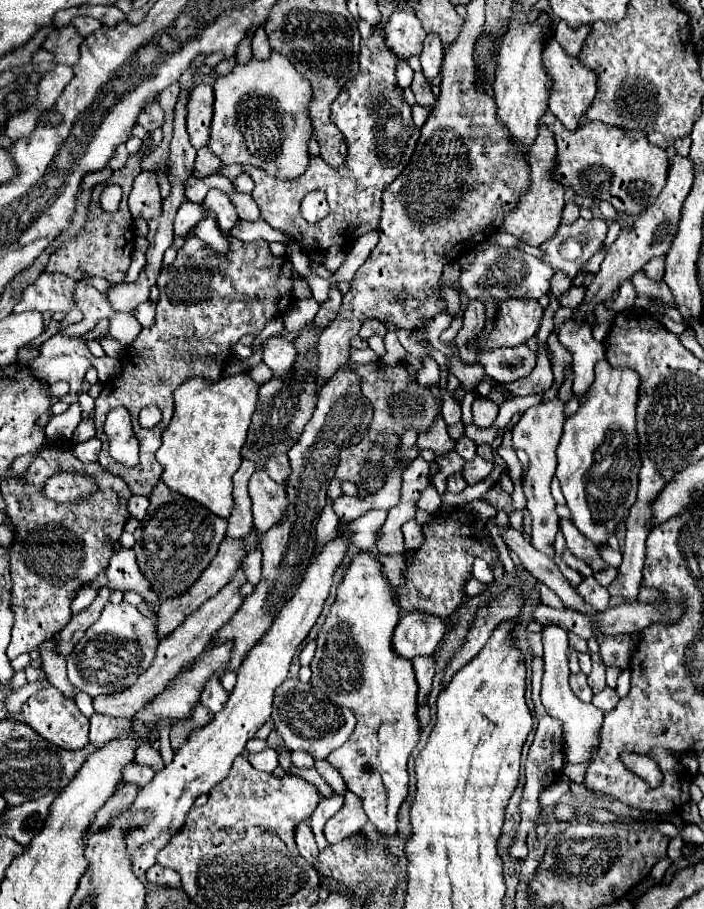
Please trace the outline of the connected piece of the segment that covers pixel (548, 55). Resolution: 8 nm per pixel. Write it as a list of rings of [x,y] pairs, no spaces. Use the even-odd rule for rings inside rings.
[[[551,39],[543,51],[543,63],[549,71],[549,75],[553,77],[553,91],[549,97],[549,111],[569,129],[577,129],[579,121],[583,119],[589,103],[595,99],[595,91],[597,91],[597,75],[595,71],[589,71],[589,67],[585,63],[581,63],[579,57],[571,57],[567,55],[567,51],[555,41]]]

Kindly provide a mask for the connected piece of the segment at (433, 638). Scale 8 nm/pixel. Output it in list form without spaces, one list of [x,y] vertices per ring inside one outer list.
[[[403,613],[393,631],[393,651],[403,659],[431,655],[447,629],[445,619],[427,613]]]

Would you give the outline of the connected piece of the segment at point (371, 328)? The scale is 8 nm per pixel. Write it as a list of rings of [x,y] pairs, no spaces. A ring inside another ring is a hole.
[[[367,319],[367,321],[363,323],[361,331],[359,331],[359,337],[363,337],[363,339],[369,339],[369,337],[373,337],[373,335],[383,337],[385,333],[387,333],[387,329],[385,329],[385,325],[383,325],[381,321],[377,321],[377,319]]]

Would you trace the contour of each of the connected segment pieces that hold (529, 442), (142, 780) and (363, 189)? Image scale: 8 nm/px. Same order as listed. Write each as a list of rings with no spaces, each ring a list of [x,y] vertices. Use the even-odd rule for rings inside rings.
[[[543,399],[539,405],[529,407],[523,415],[521,421],[513,429],[513,447],[523,449],[529,455],[529,466],[526,470],[523,492],[527,504],[526,509],[533,517],[533,533],[531,533],[531,543],[533,547],[545,551],[549,557],[553,557],[553,541],[559,531],[559,517],[555,513],[555,499],[551,497],[549,483],[555,475],[557,459],[555,459],[555,449],[559,443],[559,437],[563,433],[563,423],[565,423],[565,401],[561,399]]]
[[[137,763],[125,767],[125,771],[123,771],[123,779],[125,779],[125,781],[137,781],[137,785],[145,785],[147,781],[153,779],[153,775],[155,775],[153,769],[143,767],[143,765],[137,765]]]
[[[377,23],[371,29],[371,37],[361,43],[359,75],[345,83],[331,107],[333,123],[347,135],[347,163],[331,169],[325,161],[311,161],[309,169],[293,181],[259,181],[259,175],[261,179],[271,179],[271,175],[265,175],[265,171],[259,173],[255,167],[243,167],[255,181],[253,199],[261,217],[271,227],[291,235],[307,251],[325,251],[331,245],[343,243],[349,247],[353,239],[373,231],[381,219],[381,193],[405,169],[419,139],[419,129],[411,123],[411,107],[403,101],[403,89],[395,77],[395,67],[403,57],[389,51],[383,31],[385,23]],[[315,189],[327,193],[331,213],[323,221],[309,225],[301,217],[299,203]]]

